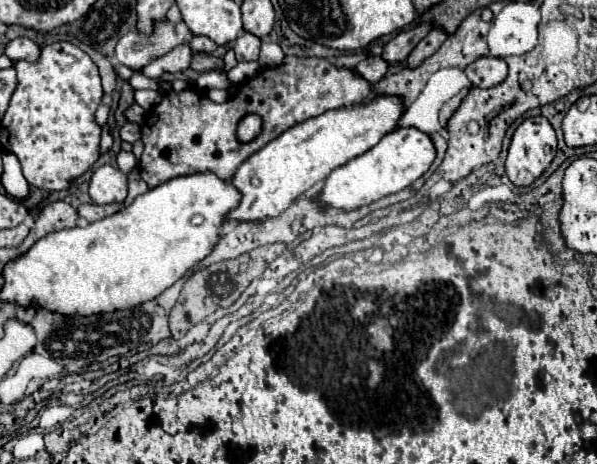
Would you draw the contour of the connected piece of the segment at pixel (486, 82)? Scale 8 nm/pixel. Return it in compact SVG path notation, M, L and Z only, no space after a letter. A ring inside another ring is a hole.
M479 57L475 63L465 67L465 75L473 83L473 87L489 89L499 85L507 77L507 63L499 57Z

